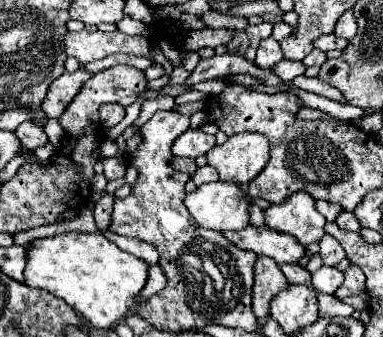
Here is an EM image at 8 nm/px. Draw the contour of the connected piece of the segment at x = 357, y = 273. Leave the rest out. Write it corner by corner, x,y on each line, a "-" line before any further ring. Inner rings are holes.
350,265
344,271
344,281
342,281
342,285
338,287
338,291
334,295
338,299
342,299
342,297
348,297
348,295
360,295
364,291
366,291
366,277
364,277
362,269
356,267
356,265

